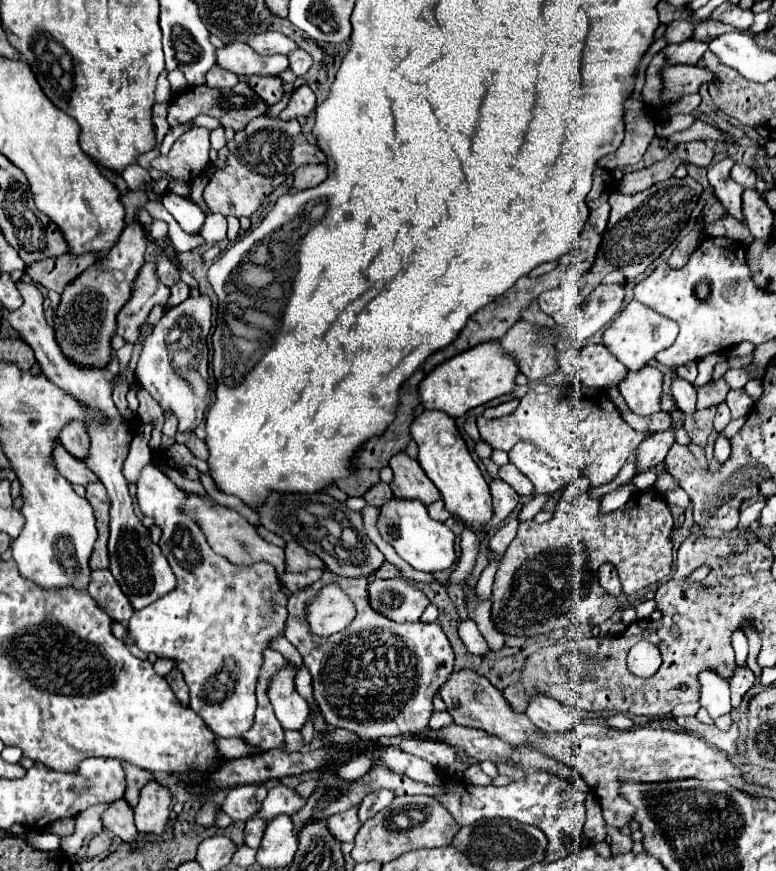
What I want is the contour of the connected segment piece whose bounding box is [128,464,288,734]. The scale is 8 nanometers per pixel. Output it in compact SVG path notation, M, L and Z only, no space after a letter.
M144 466L136 482L138 506L146 516L152 516L156 526L162 528L162 540L158 542L164 556L168 558L178 586L166 596L152 602L148 608L134 612L128 622L130 634L142 652L166 656L176 660L176 668L184 672L184 680L190 688L190 708L210 726L214 734L244 734L254 722L256 710L256 678L262 664L262 650L268 648L270 640L284 630L286 622L286 596L280 592L276 570L268 562L254 562L250 566L236 566L228 558L216 554L202 528L184 510L186 496L176 488L156 466Z

